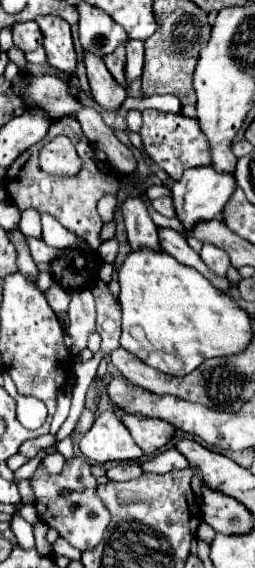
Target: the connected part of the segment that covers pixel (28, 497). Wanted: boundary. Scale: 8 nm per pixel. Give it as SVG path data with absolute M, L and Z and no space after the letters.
M29 477L29 479L21 479L21 481L17 481L17 487L19 487L19 493L21 493L23 505L35 505L35 493L33 493L31 481L33 481L31 477Z

